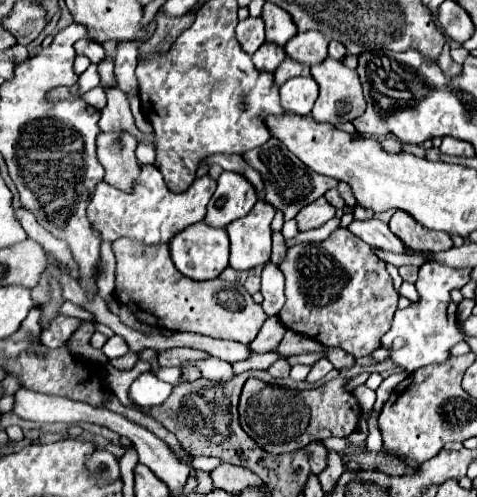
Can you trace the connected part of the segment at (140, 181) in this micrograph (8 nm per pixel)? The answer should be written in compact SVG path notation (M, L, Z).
M143 165L139 177L133 183L131 191L121 191L107 181L99 181L93 193L93 199L87 207L87 217L91 221L93 231L99 233L101 241L113 243L119 237L135 239L143 245L167 243L181 229L203 221L205 207L215 191L215 181L205 175L191 183L191 187L183 193L173 193L155 165Z

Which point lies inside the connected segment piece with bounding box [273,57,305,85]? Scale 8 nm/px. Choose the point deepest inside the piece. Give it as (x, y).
(288, 69)

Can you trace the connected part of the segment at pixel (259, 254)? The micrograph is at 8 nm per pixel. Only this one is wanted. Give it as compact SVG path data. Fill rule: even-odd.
M257 201L249 215L227 225L231 239L229 265L235 271L247 271L269 261L273 215L275 209L269 203Z

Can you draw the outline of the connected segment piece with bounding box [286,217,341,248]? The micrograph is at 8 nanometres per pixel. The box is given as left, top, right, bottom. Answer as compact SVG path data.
M334 217L333 219L329 220L325 225L305 231L305 232L300 232L297 237L286 240L287 241L287 247L292 247L293 245L297 245L299 243L308 243L308 242L319 242L327 239L329 235L336 230L337 228L340 227L340 222L341 219Z

